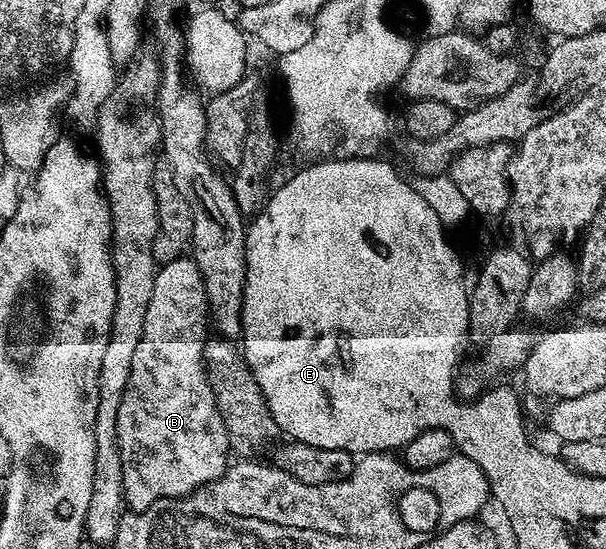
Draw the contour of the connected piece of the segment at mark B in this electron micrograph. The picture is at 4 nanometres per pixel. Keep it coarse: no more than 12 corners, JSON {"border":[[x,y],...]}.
{"border":[[193,258],[163,263],[120,401],[124,503],[226,472]]}

